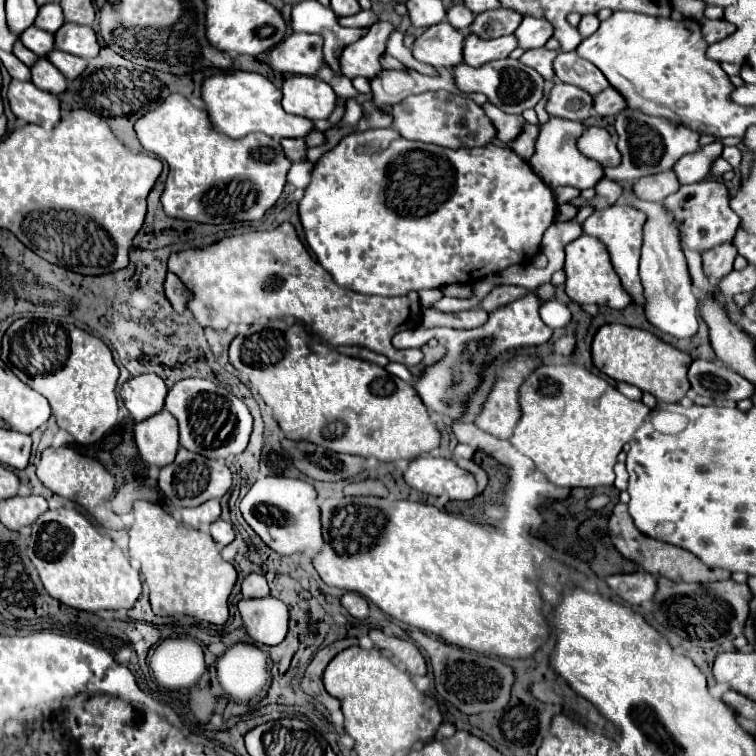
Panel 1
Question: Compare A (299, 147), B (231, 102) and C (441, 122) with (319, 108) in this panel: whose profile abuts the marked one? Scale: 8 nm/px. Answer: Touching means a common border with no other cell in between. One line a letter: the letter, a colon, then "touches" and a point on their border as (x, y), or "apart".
A: apart
B: touches (290, 112)
C: apart

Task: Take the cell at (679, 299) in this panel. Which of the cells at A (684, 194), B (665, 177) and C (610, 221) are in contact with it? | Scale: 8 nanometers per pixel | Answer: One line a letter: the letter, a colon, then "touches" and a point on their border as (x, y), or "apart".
A: touches (675, 223)
B: touches (648, 200)
C: touches (640, 249)

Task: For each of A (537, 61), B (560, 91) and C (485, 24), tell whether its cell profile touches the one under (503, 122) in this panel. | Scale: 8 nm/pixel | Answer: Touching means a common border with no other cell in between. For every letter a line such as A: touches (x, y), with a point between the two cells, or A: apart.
A: apart
B: apart
C: apart

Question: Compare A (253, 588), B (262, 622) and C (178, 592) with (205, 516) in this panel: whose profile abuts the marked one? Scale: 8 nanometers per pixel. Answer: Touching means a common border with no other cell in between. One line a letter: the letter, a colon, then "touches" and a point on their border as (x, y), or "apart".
A: apart
B: apart
C: touches (183, 523)

